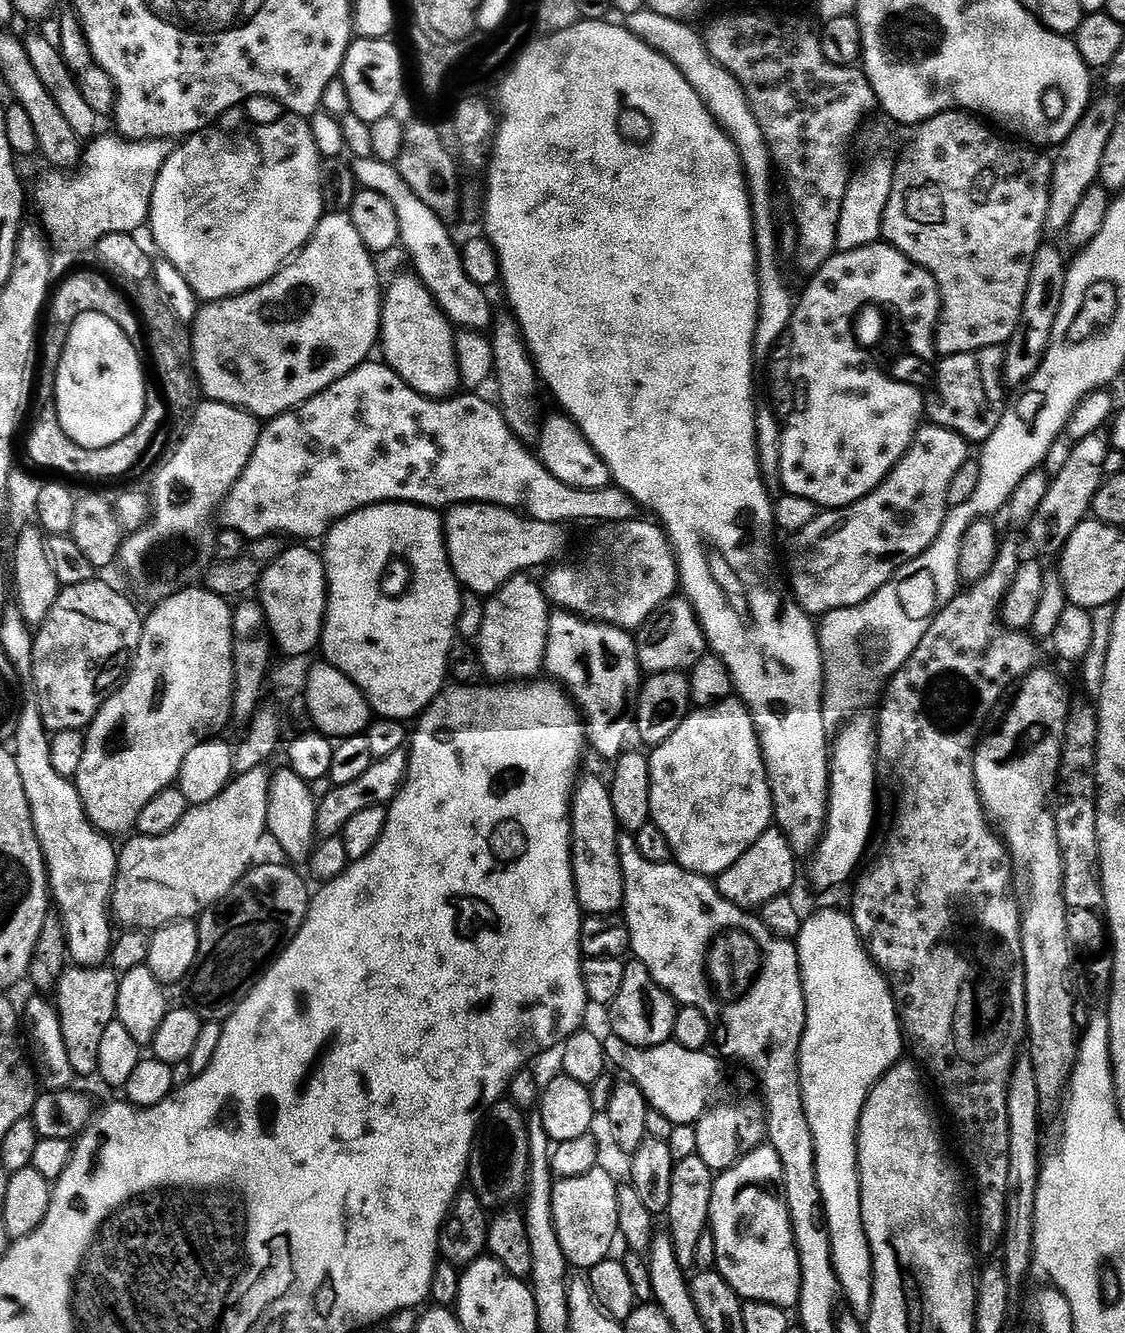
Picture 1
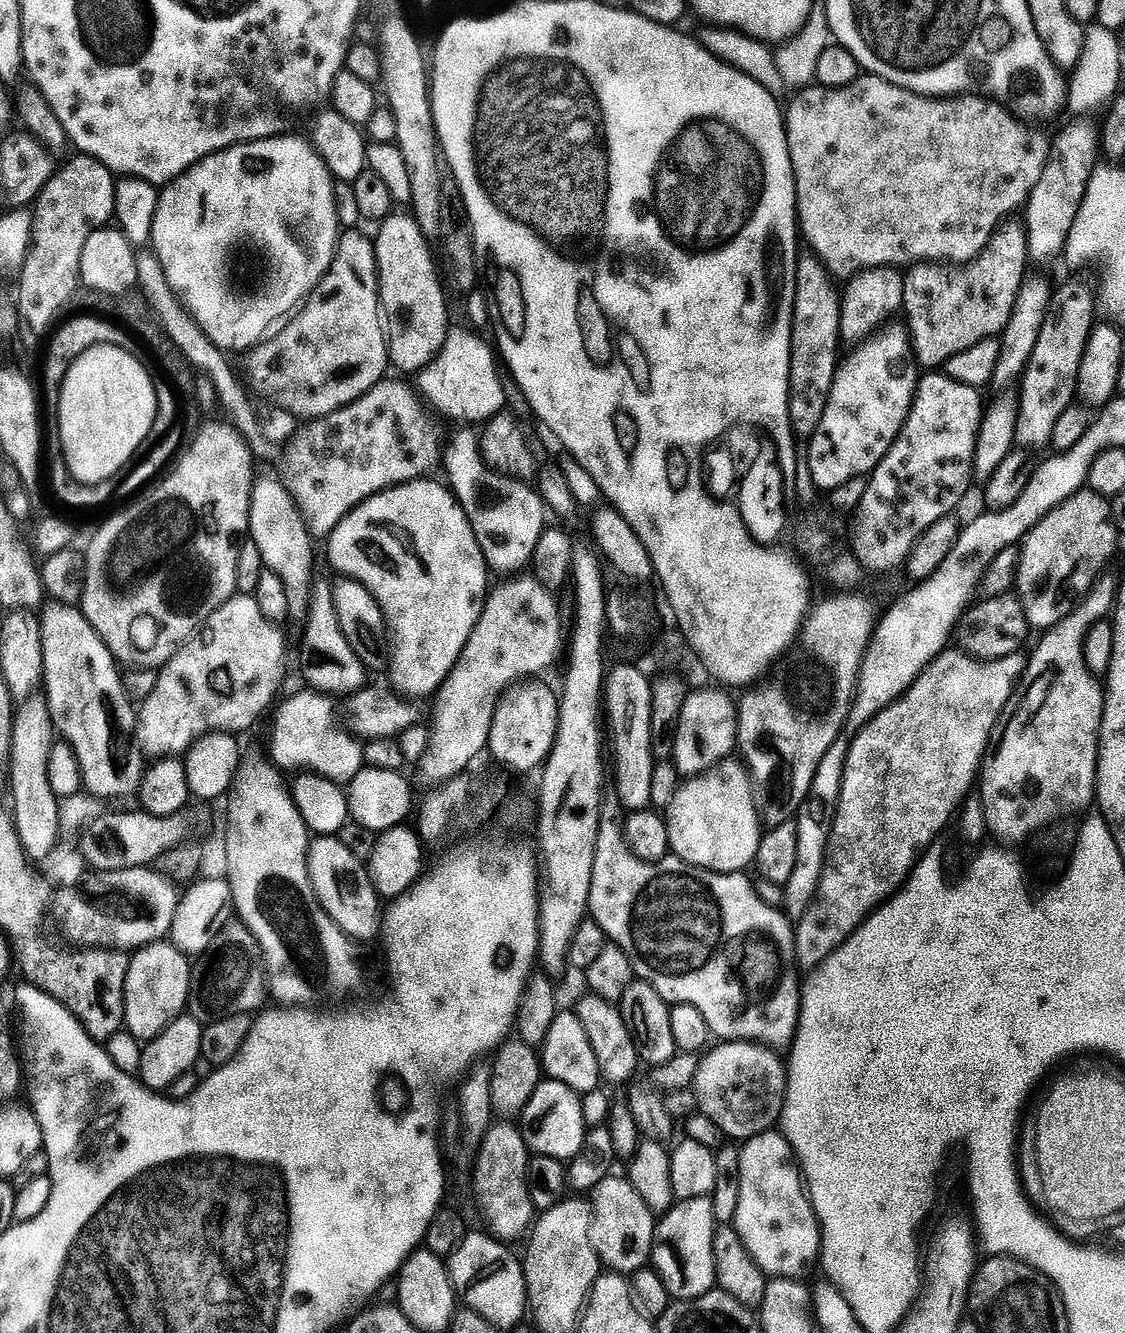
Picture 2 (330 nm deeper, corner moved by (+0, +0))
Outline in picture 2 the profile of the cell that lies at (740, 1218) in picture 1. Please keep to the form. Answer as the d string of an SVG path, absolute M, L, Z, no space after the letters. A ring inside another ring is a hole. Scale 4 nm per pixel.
M779 1131L763 1132L740 1148L742 1182L734 1227L756 1265L772 1278L796 1278L820 1250L820 1222L812 1201L808 1199L804 1177L794 1163L794 1153L788 1140Z

